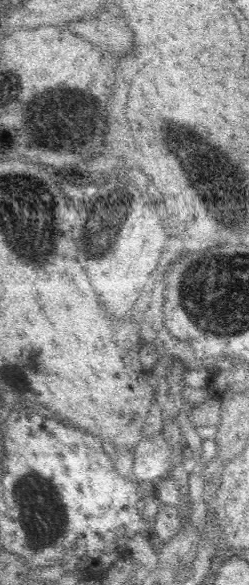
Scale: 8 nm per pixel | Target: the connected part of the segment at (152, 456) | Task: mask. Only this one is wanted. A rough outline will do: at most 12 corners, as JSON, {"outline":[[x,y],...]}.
{"outline":[[162,433],[139,441],[133,476],[152,487],[186,452]]}

